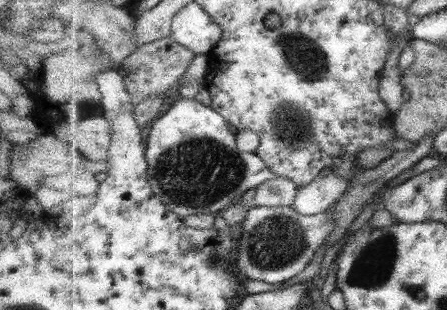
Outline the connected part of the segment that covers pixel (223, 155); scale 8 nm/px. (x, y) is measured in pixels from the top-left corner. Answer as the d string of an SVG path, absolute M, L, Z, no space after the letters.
M197 98L177 101L167 114L152 125L147 142L147 158L150 163L150 175L153 188L163 202L169 202L173 210L181 216L191 214L220 214L225 208L235 206L241 198L269 180L280 178L261 155L256 152L241 152L237 146L237 134L229 130L228 119L215 108L207 107Z

